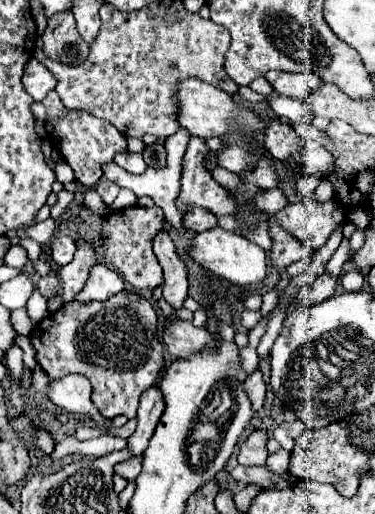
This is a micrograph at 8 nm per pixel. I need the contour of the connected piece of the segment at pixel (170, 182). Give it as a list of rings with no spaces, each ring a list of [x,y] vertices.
[[[178,130],[176,134],[172,134],[166,142],[166,146],[168,146],[168,164],[164,166],[164,168],[158,168],[158,170],[154,170],[154,168],[148,168],[144,174],[138,174],[138,176],[134,176],[134,174],[130,174],[130,172],[126,172],[126,170],[122,170],[118,164],[114,164],[114,162],[108,162],[108,164],[104,164],[102,166],[102,174],[104,174],[104,178],[106,180],[110,180],[110,182],[116,182],[120,188],[128,188],[128,190],[132,190],[132,192],[136,192],[138,196],[150,196],[150,198],[154,198],[154,202],[156,202],[156,206],[160,206],[162,210],[164,210],[164,218],[170,222],[170,226],[176,230],[176,232],[180,232],[180,234],[184,234],[184,232],[188,232],[184,226],[182,226],[182,214],[178,212],[178,208],[176,208],[176,204],[174,204],[174,200],[178,198],[178,192],[180,192],[180,172],[182,172],[182,156],[184,156],[184,152],[186,152],[186,146],[188,146],[188,134],[186,134],[186,130]]]

